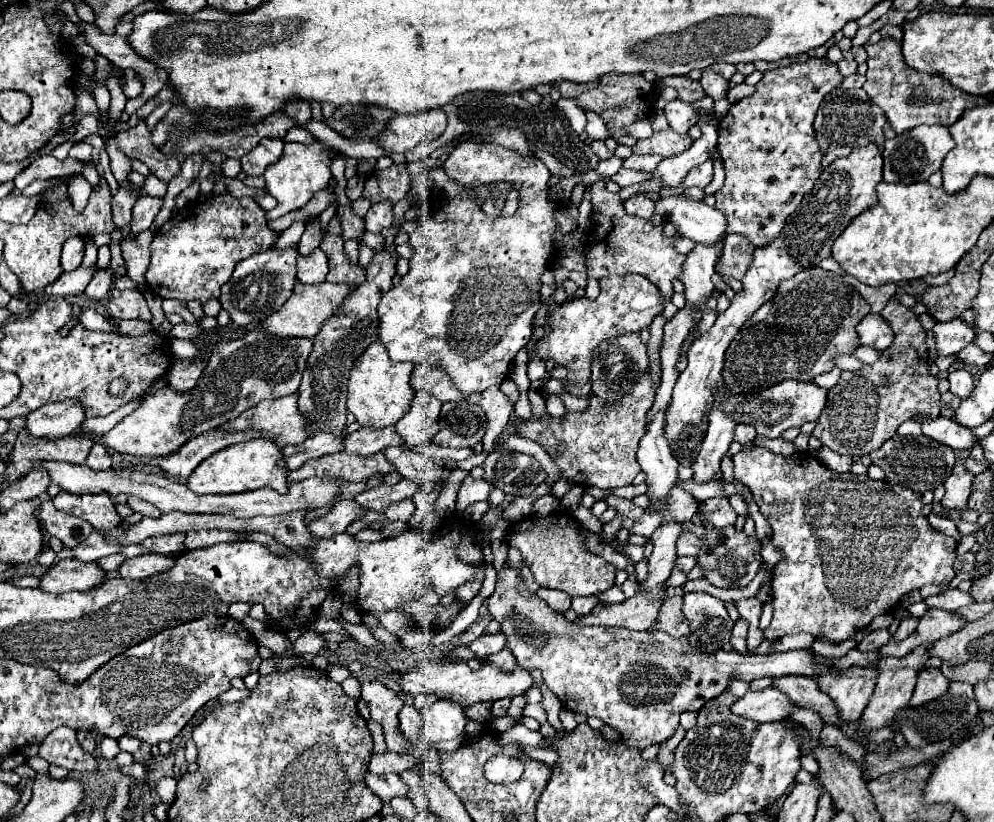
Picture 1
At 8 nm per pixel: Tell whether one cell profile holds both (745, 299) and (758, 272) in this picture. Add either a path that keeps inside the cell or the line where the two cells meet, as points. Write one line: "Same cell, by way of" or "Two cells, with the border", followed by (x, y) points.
Same cell, by way of (756, 287)

